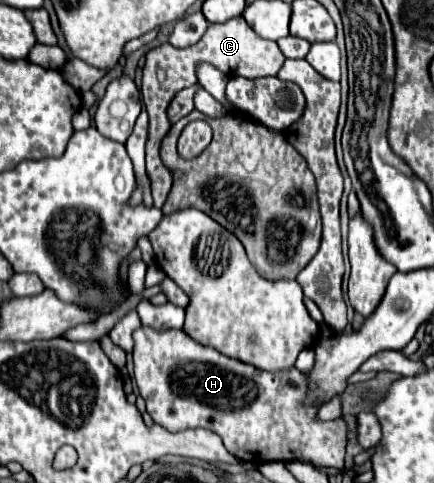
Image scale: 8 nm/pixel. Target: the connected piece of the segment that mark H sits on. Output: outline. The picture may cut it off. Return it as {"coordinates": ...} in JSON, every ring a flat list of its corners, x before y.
{"coordinates":[[138,327,134,331,134,377,140,395,146,401,146,409,154,423,162,425,170,433,178,433,184,429,210,429,224,441,224,447,240,461,298,461,306,459,318,467,344,467,344,449,346,449,346,423,344,419,320,421,318,409,320,401,306,403,308,393,308,377,298,371,262,371,254,365,242,363,238,359,226,357,212,347,204,347,196,343,182,329,152,329]]}

